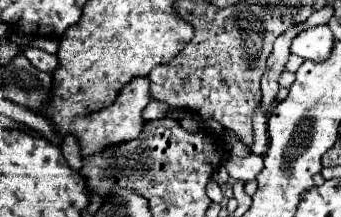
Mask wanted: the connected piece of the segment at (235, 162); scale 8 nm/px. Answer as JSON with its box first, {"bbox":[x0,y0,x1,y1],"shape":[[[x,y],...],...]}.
{"bbox":[225,153,263,182],"shape":[[[251,153],[245,158],[227,155],[225,168],[231,178],[245,182],[255,179],[263,169],[263,158]]]}

